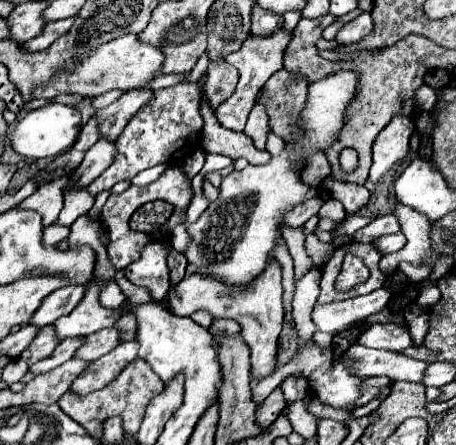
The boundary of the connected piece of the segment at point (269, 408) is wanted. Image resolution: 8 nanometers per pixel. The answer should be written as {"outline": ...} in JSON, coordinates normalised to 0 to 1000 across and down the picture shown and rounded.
{"outline":[[[610,870],[605,879],[596,879],[596,883],[579,897],[579,906],[570,906],[570,915],[561,915],[561,951],[566,951],[570,960],[588,960],[588,955],[610,937],[610,928],[614,928],[623,915],[627,915],[627,901],[623,901],[618,879],[614,879],[614,870]]]}

